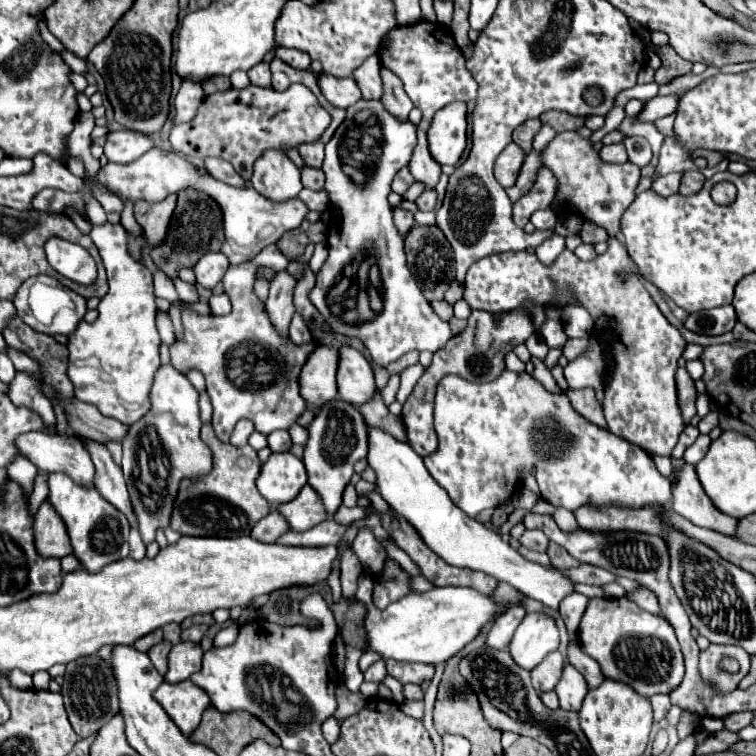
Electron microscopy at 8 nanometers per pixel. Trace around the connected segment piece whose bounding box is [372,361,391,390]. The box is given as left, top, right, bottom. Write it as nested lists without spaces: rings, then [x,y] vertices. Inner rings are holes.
[[[374,361],[372,362],[372,369],[374,371],[376,386],[379,390],[381,390],[386,386],[391,375],[388,373],[386,368],[380,367],[380,365]]]

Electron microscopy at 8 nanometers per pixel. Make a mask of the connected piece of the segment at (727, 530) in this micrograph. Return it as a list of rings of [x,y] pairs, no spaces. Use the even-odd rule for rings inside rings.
[[[684,465],[678,473],[678,483],[672,487],[672,507],[698,527],[712,529],[726,537],[738,539],[738,519],[720,513],[706,497],[692,465]]]

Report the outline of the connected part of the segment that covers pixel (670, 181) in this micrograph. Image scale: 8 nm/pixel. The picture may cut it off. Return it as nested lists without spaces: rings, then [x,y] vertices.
[[[670,173],[670,175],[664,175],[664,177],[658,177],[654,183],[652,183],[652,191],[658,193],[660,197],[668,197],[668,195],[674,195],[680,187],[680,179],[682,179],[682,173]]]

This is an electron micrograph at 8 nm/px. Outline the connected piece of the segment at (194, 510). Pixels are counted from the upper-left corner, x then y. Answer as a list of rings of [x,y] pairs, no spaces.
[[[212,425],[202,427],[202,441],[210,447],[214,463],[212,471],[198,479],[184,479],[174,499],[170,527],[182,535],[194,537],[242,537],[250,535],[256,521],[270,513],[268,501],[256,489],[256,477],[260,473],[260,459],[256,451],[246,447],[234,447],[220,443],[212,431]]]

